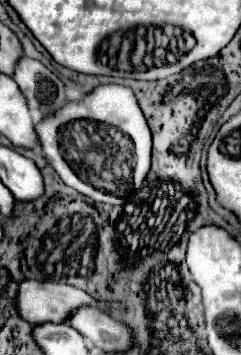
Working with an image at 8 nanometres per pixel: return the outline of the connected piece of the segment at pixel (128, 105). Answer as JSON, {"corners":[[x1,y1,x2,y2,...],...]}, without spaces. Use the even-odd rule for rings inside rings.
{"corners":[[98,85,80,101,68,101,36,125,46,161,60,179,96,201,96,189,124,197,140,189,150,169,152,133,130,87]]}

